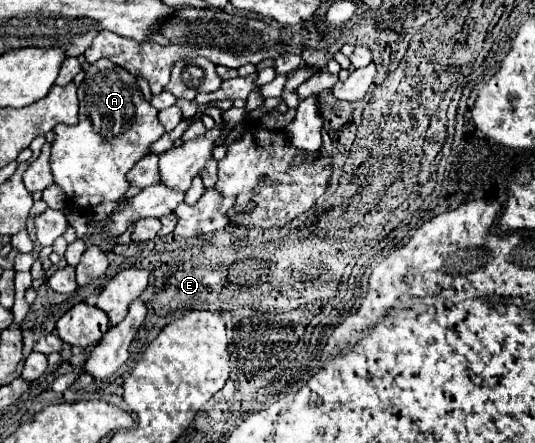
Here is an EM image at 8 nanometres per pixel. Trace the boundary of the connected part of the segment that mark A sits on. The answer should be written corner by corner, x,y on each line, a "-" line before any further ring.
106,58
90,66
84,82
78,86
78,100
80,100
80,114
82,114
80,122
76,126
54,128
56,138
52,142
52,156
50,156
54,182
64,190
66,198
76,208
94,208
104,202
122,200
126,190
130,188
126,174
134,168
138,160
150,154
150,146
166,132
164,126
158,122
158,110
144,100
134,76

